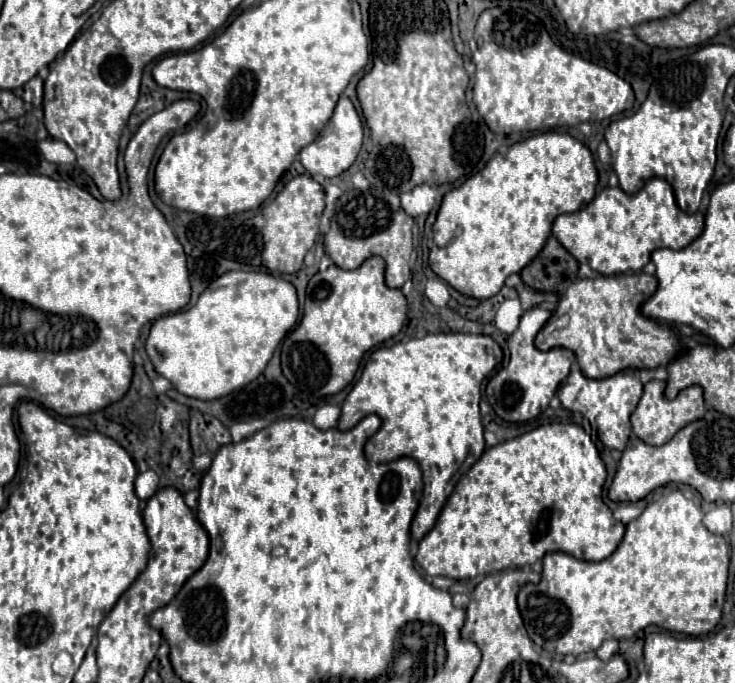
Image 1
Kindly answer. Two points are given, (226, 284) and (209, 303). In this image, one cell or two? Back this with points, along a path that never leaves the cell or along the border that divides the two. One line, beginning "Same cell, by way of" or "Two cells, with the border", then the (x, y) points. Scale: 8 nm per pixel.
Same cell, by way of (212, 288)

